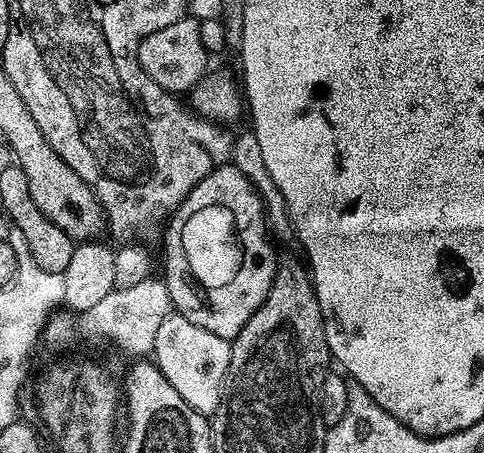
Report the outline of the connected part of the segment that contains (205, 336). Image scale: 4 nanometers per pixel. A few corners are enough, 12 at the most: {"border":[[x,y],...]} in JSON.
{"border":[[172,312],[151,353],[205,416],[224,397],[232,344]]}

